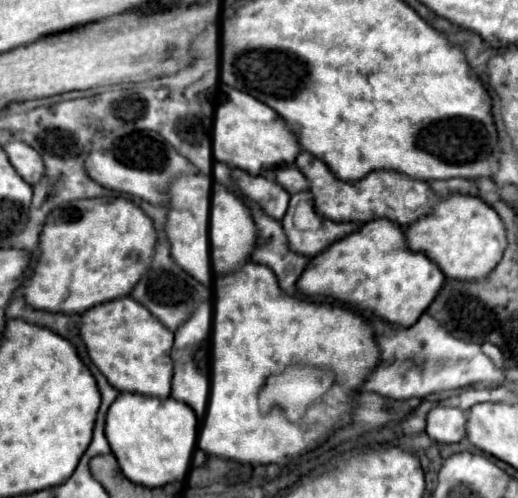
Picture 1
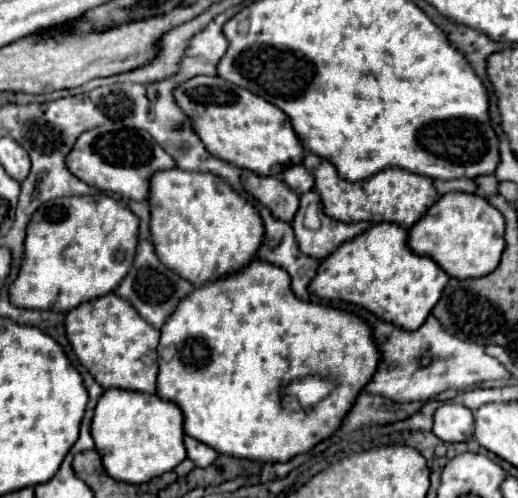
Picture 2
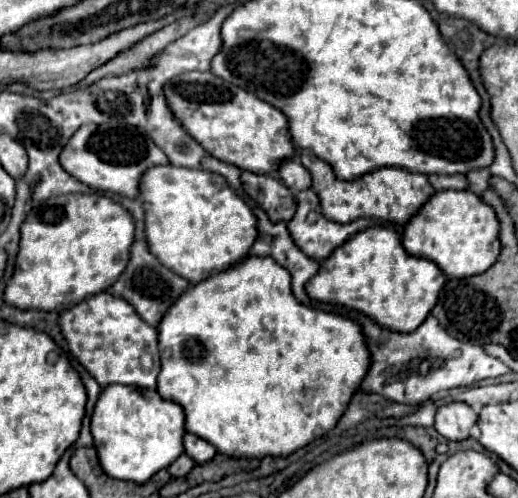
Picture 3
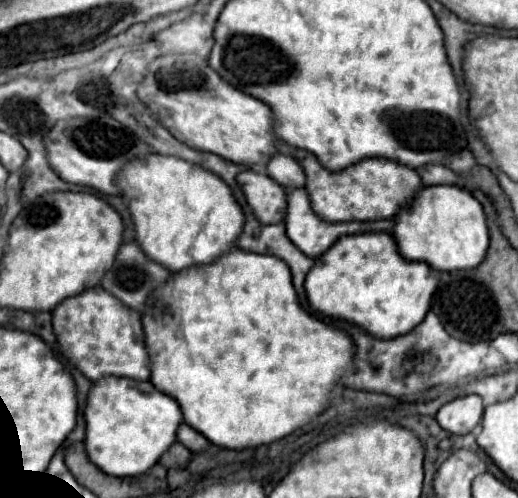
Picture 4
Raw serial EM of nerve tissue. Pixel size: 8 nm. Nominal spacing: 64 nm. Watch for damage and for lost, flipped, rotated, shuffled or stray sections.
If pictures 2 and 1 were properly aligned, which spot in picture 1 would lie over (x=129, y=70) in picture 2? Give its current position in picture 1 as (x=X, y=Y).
(x=140, y=71)

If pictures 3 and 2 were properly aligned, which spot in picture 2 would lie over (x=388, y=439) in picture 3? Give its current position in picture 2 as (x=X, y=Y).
(x=388, y=439)

